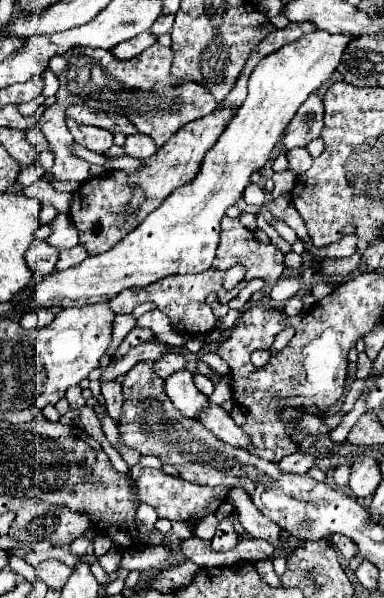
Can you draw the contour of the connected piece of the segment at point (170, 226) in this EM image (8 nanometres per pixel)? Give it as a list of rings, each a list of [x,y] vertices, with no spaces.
[[[314,31],[258,61],[248,79],[246,101],[218,137],[216,145],[204,155],[194,181],[178,187],[110,251],[86,257],[80,265],[66,271],[54,271],[40,281],[30,307],[82,307],[108,301],[126,287],[146,287],[172,273],[206,271],[218,249],[220,221],[226,215],[226,209],[236,205],[242,197],[252,173],[268,163],[274,145],[298,107],[332,77],[348,41],[352,41],[348,35]]]

